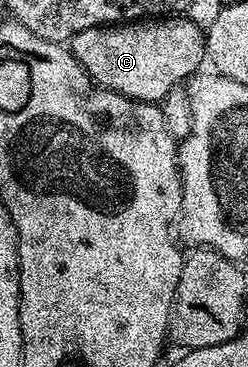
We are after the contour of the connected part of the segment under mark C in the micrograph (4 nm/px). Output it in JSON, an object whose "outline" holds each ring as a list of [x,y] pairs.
{"outline":[[[158,17],[153,21],[127,21],[121,25],[84,29],[70,38],[68,49],[99,87],[130,99],[157,104],[168,92],[185,84],[201,68],[198,66],[206,59],[206,37],[203,28],[197,27],[189,17]]]}

